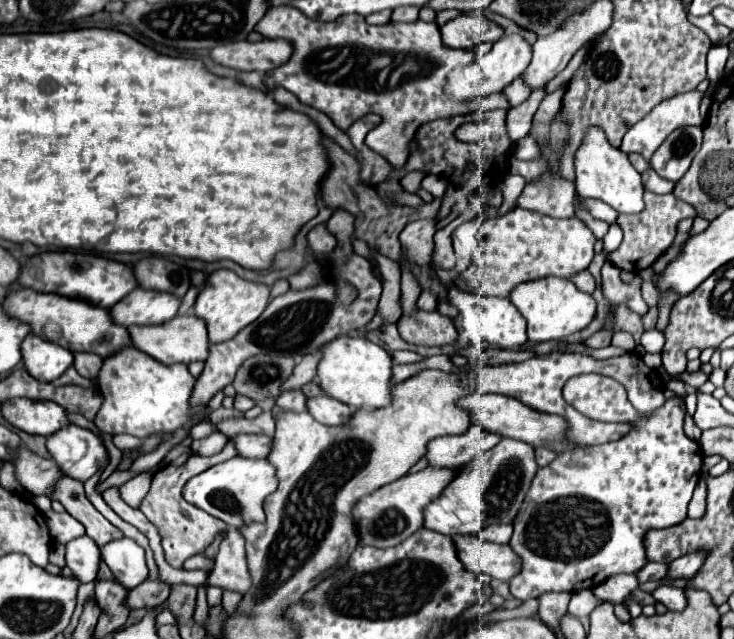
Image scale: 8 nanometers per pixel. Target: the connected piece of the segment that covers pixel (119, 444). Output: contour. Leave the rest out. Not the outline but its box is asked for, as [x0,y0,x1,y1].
[114,434,142,450]

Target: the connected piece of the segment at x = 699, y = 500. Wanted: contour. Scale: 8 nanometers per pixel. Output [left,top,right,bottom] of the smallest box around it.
[688,478,706,518]

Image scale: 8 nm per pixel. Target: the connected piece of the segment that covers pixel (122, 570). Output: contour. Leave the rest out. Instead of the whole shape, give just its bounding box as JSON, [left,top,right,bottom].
[100,538,148,590]

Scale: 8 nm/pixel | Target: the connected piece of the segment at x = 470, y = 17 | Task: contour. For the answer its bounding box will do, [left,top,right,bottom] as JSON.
[440,14,504,48]

